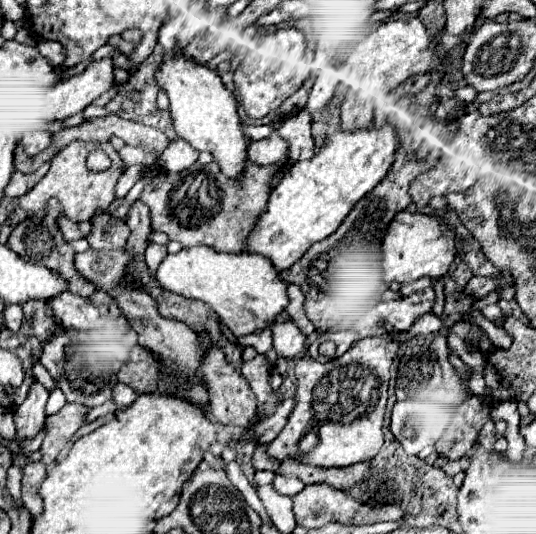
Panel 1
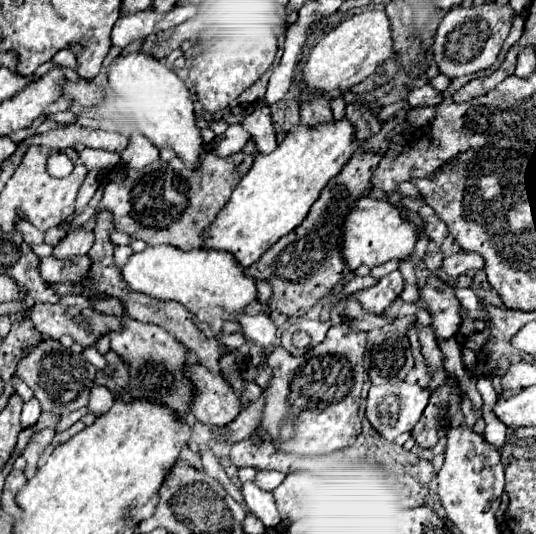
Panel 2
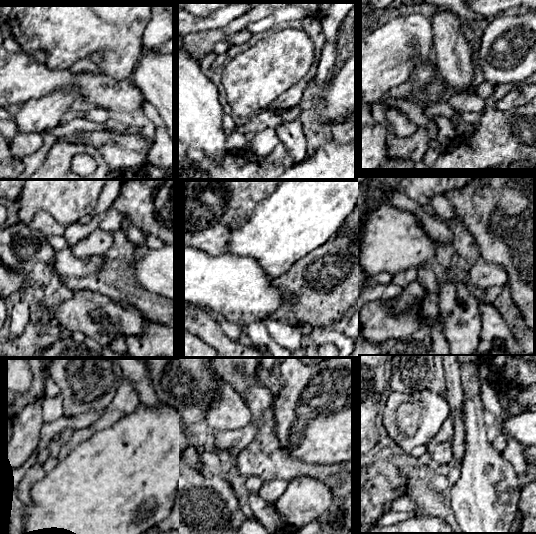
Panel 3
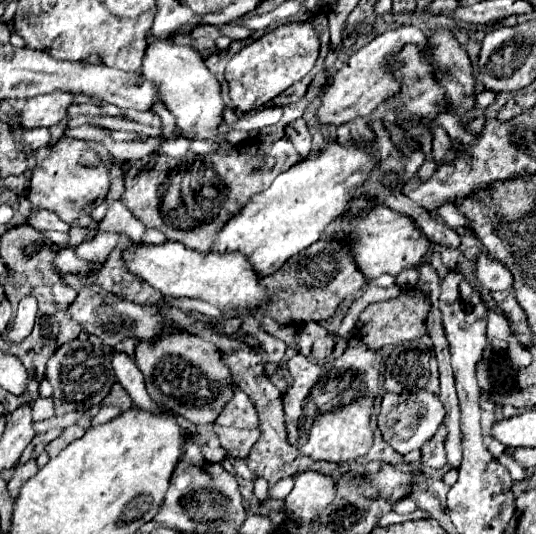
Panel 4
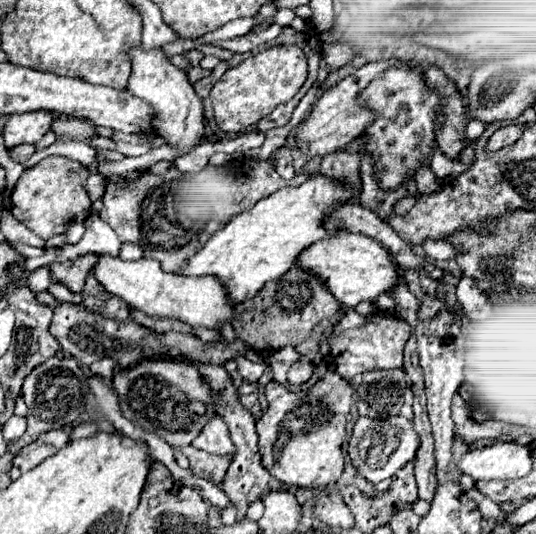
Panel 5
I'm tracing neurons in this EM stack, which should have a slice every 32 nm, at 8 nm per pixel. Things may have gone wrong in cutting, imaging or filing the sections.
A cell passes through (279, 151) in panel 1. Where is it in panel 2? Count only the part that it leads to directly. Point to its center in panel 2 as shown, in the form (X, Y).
(235, 139)

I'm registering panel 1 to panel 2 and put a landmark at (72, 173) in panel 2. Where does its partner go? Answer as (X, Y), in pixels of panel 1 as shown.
(110, 169)

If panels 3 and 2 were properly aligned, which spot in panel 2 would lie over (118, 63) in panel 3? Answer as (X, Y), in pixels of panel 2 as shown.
(87, 63)

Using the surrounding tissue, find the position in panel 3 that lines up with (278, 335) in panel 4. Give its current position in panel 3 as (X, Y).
(284, 339)

